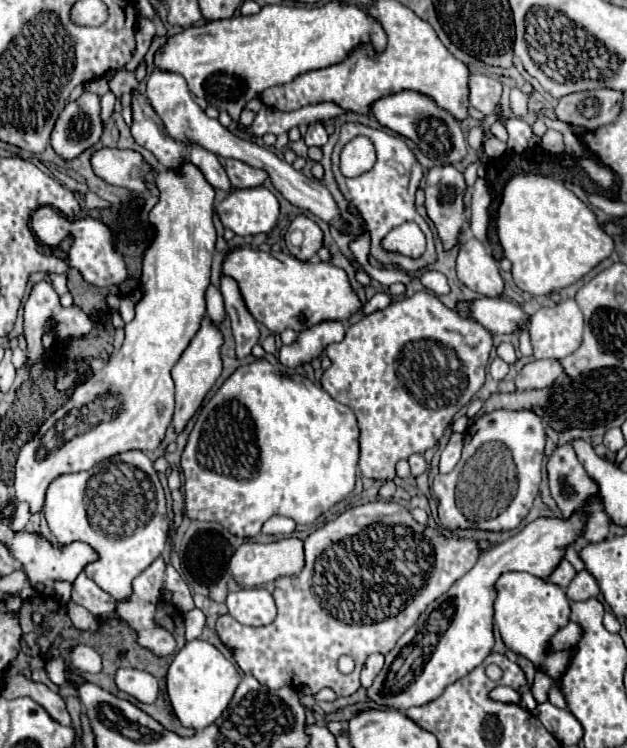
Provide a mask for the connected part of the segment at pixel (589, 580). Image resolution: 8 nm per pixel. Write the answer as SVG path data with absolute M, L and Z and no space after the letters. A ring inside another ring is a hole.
M588 571L576 573L572 583L566 587L566 595L572 601L584 601L584 599L590 599L590 597L596 597L598 593L600 593L598 583Z

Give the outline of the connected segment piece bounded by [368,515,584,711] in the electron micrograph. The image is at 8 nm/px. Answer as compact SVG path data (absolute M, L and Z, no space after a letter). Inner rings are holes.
M574 515L568 521L552 517L536 519L528 523L518 535L486 551L478 559L474 569L470 569L462 579L458 579L446 591L446 595L430 603L420 615L420 619L414 623L414 627L410 627L398 639L396 647L386 655L384 669L378 673L372 687L368 689L368 697L378 705L388 705L406 711L408 707L424 705L436 699L446 685L458 681L474 667L478 667L490 655L490 649L494 645L492 601L496 597L494 581L498 579L498 575L506 571L528 571L542 579L548 577L550 571L554 571L554 567L560 563L564 547L570 545L578 535L582 535L582 525L584 523L580 515ZM396 659L402 659L398 671L400 675L388 677Z

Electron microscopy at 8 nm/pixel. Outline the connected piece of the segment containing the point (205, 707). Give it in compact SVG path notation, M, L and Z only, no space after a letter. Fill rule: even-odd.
M192 639L176 653L174 661L170 663L166 683L168 683L168 697L172 709L180 719L180 723L184 727L192 727L200 731L212 725L224 713L240 683L240 673L236 665L228 661L214 645L202 639Z

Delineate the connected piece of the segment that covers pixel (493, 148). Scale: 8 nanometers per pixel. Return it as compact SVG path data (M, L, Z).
M490 133L490 139L484 139L484 153L488 157L500 157L502 153L506 153L506 143L502 143Z

